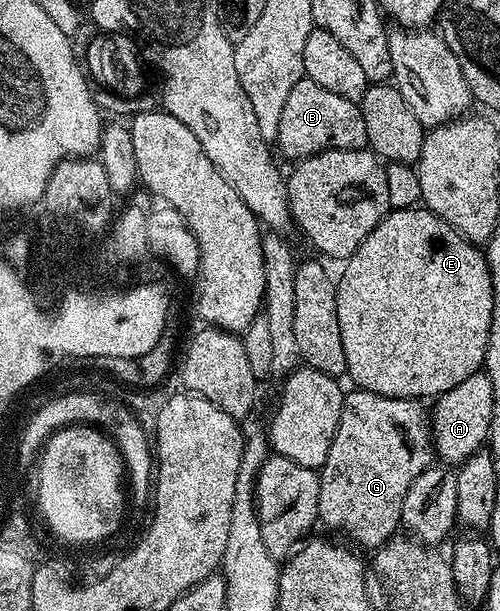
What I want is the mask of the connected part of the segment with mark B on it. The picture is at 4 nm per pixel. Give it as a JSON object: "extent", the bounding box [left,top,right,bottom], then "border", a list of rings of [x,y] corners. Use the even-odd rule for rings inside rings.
{"extent":[277,76,366,159],"border":[[[302,76],[288,94],[284,112],[280,115],[277,152],[282,152],[286,157],[301,159],[323,153],[326,149],[365,148],[366,128],[359,102],[344,99],[344,95],[327,91],[325,87],[320,87],[320,83],[312,83],[312,79]]]}

